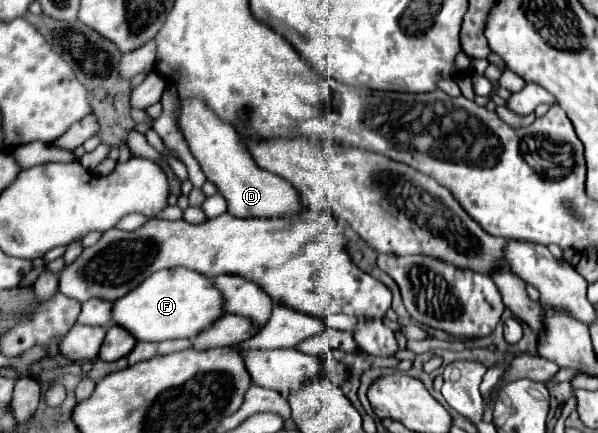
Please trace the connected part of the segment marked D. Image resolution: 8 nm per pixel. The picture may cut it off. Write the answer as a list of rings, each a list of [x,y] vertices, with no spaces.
[[[178,98],[178,128],[188,142],[192,156],[202,166],[206,178],[216,184],[218,192],[228,202],[228,212],[238,218],[274,218],[274,216],[290,216],[300,212],[304,206],[300,202],[298,192],[284,182],[280,176],[270,176],[270,172],[262,172],[254,168],[254,160],[242,152],[242,144],[238,144],[238,136],[234,136],[234,126],[222,122],[202,98]]]

